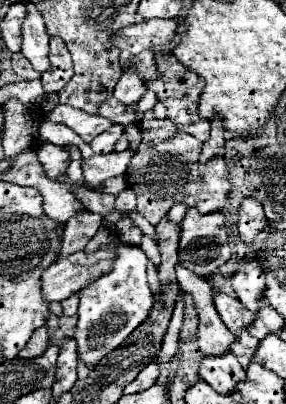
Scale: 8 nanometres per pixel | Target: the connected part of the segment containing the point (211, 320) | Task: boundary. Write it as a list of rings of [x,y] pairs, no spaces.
[[[210,286],[206,292],[196,292],[194,296],[194,308],[198,308],[198,346],[204,354],[222,354],[230,350],[230,344],[234,340],[234,334],[222,324],[214,302],[212,302],[212,292]]]

